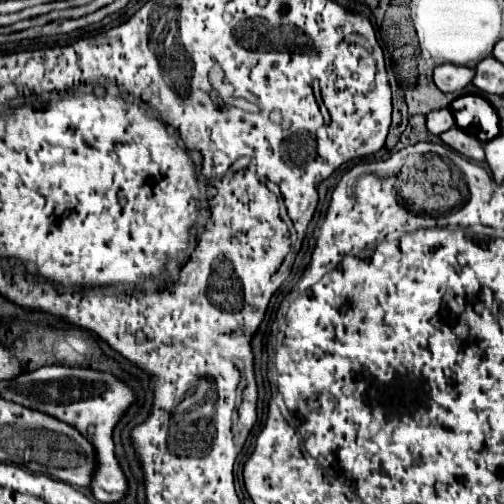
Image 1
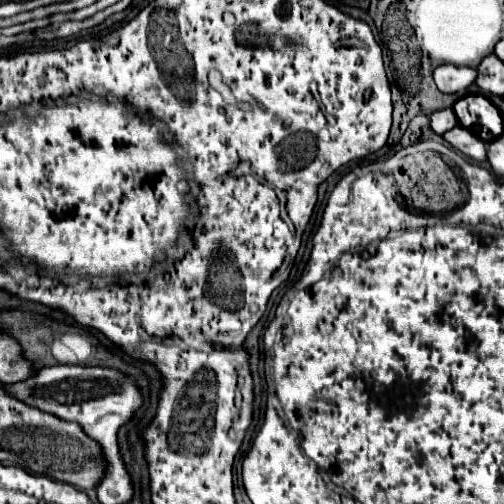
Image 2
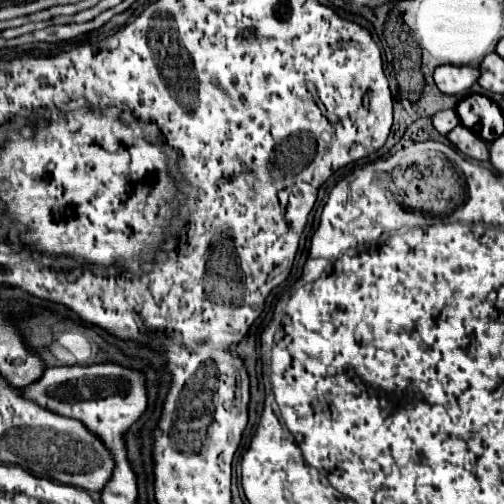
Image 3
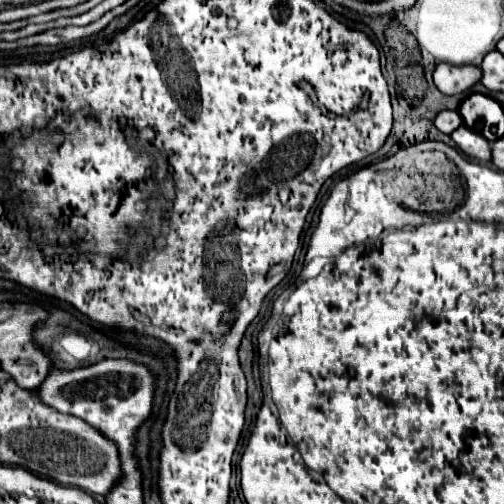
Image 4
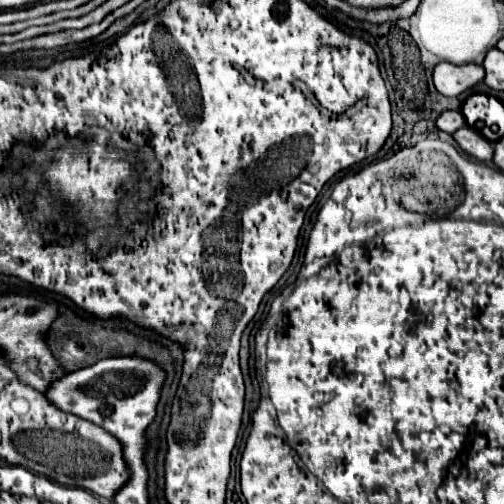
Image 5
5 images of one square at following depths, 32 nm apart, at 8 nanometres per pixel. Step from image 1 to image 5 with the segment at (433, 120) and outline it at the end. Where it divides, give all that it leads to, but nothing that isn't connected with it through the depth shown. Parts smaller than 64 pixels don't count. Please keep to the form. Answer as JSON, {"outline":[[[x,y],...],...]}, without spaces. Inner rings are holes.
{"outline":[[[446,110],[446,112],[442,112],[442,114],[438,116],[438,120],[436,120],[436,126],[438,126],[442,132],[448,132],[448,134],[456,132],[456,130],[462,128],[464,124],[466,124],[466,120],[464,120],[464,116],[462,116],[458,110]]]}

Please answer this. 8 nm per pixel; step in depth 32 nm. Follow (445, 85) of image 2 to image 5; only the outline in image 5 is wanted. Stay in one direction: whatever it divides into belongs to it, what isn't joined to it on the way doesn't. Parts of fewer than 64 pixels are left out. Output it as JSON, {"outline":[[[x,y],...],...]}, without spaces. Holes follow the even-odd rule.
{"outline":[[[440,62],[434,68],[434,86],[444,96],[458,96],[472,86],[476,86],[484,78],[484,68],[478,64],[444,64]]]}

